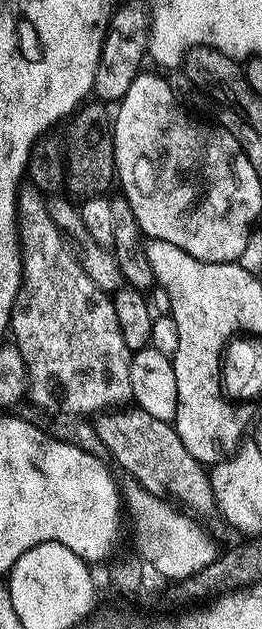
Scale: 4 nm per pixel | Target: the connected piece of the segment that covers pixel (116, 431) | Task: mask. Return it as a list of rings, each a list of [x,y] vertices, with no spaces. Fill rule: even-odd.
[[[118,408],[113,412],[102,412],[93,422],[99,440],[110,449],[115,460],[134,477],[131,479],[137,485],[146,490],[163,486],[171,499],[180,498],[184,502],[191,502],[198,510],[215,509],[211,475],[206,474],[207,467],[197,462],[192,452],[188,452],[184,440],[180,440],[171,423],[156,420],[156,416],[148,416],[148,412],[137,408]]]

